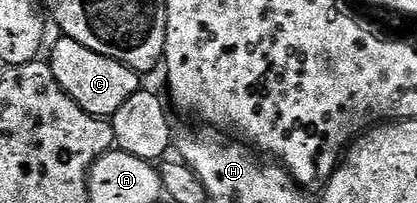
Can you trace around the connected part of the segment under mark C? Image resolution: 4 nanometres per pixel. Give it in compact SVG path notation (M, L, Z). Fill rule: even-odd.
M59 37L55 43L55 48L51 51L49 62L53 69L53 75L65 93L81 105L91 115L100 117L110 117L129 101L141 89L140 72L129 69L121 61L105 57L101 53L93 53L85 45L81 45L76 39Z

